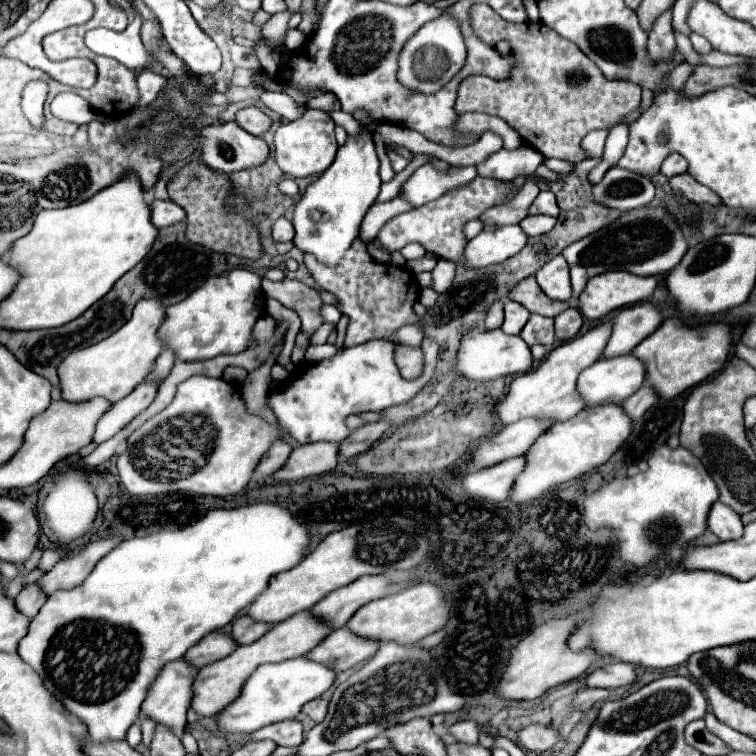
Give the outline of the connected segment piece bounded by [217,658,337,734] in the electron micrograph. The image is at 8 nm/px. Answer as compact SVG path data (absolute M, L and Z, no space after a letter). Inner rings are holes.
M293 658L293 660L283 660L277 664L263 664L259 666L253 676L247 680L243 686L243 692L227 712L221 712L219 726L225 728L227 732L237 732L237 734L251 734L267 724L275 724L281 720L293 720L303 704L319 698L323 692L327 692L333 682L335 682L335 670L307 660L307 658Z

